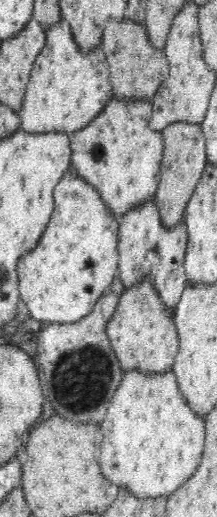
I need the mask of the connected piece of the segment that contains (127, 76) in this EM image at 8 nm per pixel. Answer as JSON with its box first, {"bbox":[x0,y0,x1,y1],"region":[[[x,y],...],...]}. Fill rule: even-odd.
{"bbox":[101,17,169,101],"region":[[[125,17],[120,20],[109,19],[102,34],[101,49],[109,66],[113,96],[123,100],[146,98],[152,101],[152,96],[158,92],[160,84],[169,72],[169,62],[165,57],[164,49],[160,50],[152,46],[144,24]]]}

